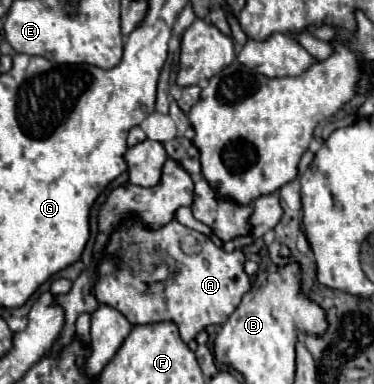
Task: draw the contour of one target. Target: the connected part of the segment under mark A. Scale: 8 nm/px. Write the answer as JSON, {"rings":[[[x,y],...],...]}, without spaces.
{"rings":[[[127,216],[103,248],[103,256],[95,272],[95,296],[101,304],[123,312],[133,326],[171,320],[179,326],[181,340],[189,342],[207,326],[225,324],[229,314],[233,314],[233,310],[239,306],[241,298],[251,290],[251,280],[245,274],[243,264],[245,256],[241,250],[225,252],[223,248],[215,246],[211,238],[183,226],[179,220],[171,220],[159,230],[149,230],[139,222],[137,216]]]}

